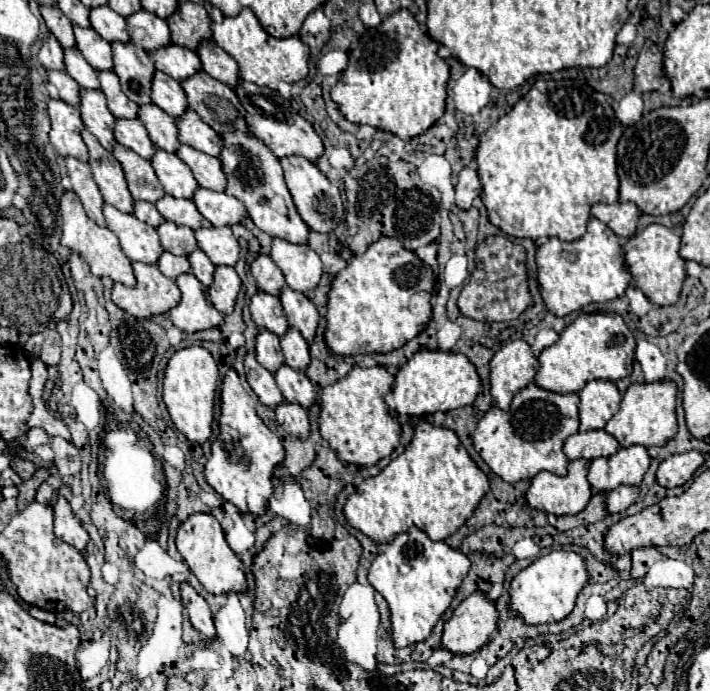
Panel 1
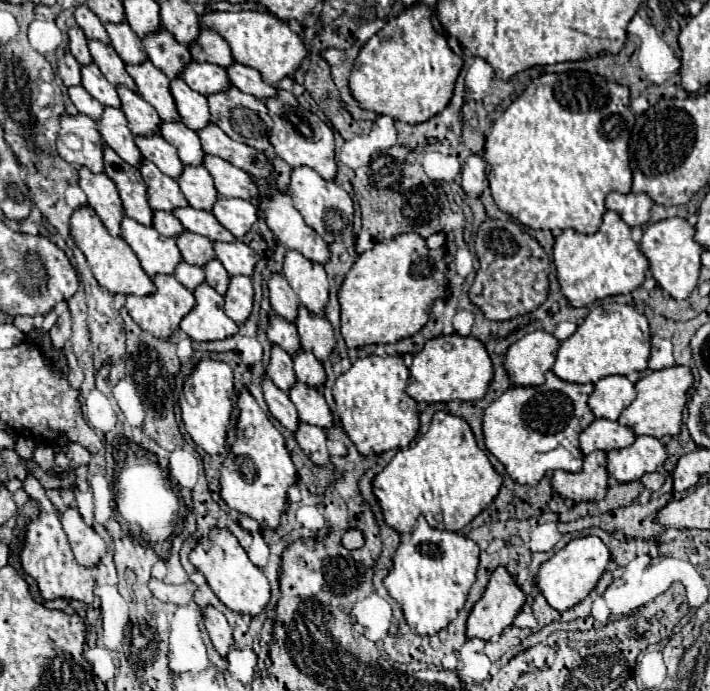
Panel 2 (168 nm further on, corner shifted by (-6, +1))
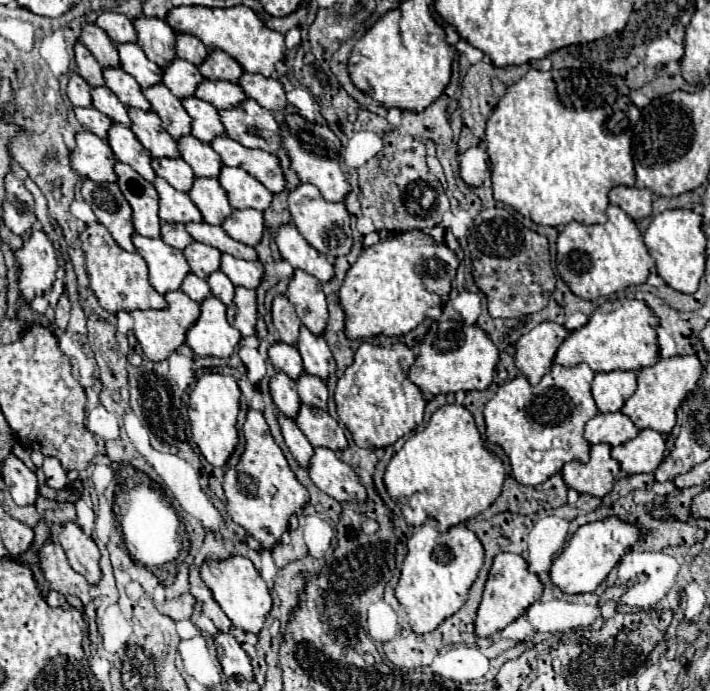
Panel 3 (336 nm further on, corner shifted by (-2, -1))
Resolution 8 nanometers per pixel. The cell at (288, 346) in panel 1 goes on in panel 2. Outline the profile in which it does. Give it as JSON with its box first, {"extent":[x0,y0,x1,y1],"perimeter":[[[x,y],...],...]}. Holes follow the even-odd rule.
{"extent":[294,350,326,390],"perimeter":[[[300,350],[298,356],[294,356],[294,370],[296,370],[296,378],[298,382],[320,390],[326,382],[326,372],[322,368],[322,364],[318,360],[314,360],[312,352]]]}

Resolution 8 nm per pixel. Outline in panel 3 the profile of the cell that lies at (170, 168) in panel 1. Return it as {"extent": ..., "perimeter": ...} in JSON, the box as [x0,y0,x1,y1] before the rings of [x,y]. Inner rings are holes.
{"extent":[188,178,232,224],"perimeter":[[[196,178],[188,196],[208,224],[222,224],[232,212],[226,192],[220,188],[216,178]]]}

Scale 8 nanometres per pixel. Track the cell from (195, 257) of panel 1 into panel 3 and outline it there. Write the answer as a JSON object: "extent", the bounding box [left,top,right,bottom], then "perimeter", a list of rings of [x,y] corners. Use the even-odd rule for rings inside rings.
{"extent":[208,270,234,306],"perimeter":[[[216,270],[214,274],[210,274],[208,276],[208,284],[212,288],[212,294],[216,298],[220,298],[226,306],[232,302],[232,298],[234,298],[234,284],[230,282],[230,278],[224,272]]]}

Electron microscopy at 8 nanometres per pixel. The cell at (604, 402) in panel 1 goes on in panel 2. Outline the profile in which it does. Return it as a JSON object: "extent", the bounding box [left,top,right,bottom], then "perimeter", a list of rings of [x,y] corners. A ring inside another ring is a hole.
{"extent":[588,376,636,420],"perimeter":[[[604,376],[594,384],[594,392],[588,400],[596,418],[618,420],[622,410],[636,398],[634,384],[626,376]]]}

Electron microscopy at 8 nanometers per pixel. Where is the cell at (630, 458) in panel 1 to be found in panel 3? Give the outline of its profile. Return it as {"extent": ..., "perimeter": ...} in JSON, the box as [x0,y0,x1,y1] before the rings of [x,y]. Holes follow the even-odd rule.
{"extent":[612,430,664,474],"perimeter":[[[640,430],[640,434],[612,448],[612,458],[626,474],[650,474],[664,460],[664,438],[656,430]]]}

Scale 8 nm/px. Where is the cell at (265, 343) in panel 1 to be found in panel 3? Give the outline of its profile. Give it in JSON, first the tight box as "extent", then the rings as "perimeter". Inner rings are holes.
{"extent":[270,370,300,418],"perimeter":[[[278,370],[270,378],[270,394],[280,412],[284,412],[290,418],[296,418],[296,412],[300,408],[300,398],[296,392],[296,382],[288,374],[282,374]]]}

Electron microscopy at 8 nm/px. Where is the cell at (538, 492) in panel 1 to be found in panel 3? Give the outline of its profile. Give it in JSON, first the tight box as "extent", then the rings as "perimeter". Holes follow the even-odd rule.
{"extent":[562,444,620,498],"perimeter":[[[596,444],[590,448],[590,460],[586,464],[568,462],[562,468],[562,478],[568,488],[574,488],[580,494],[590,494],[596,498],[606,496],[620,472],[620,466],[610,456],[610,446]]]}

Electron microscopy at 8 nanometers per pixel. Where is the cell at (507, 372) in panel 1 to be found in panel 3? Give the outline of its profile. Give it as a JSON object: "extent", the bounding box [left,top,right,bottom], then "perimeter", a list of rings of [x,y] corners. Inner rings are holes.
{"extent":[514,322,568,386],"perimeter":[[[542,322],[516,342],[514,364],[532,386],[536,386],[550,370],[554,354],[566,336],[568,330],[564,326]]]}

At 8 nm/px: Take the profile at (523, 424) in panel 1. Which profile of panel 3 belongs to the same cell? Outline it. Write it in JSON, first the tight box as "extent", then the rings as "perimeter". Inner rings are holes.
{"extent":[486,364,598,486],"perimeter":[[[554,364],[536,386],[518,376],[500,386],[494,398],[486,402],[486,438],[506,452],[516,482],[538,486],[560,472],[566,462],[588,462],[590,446],[582,434],[586,422],[598,414],[590,394],[592,380],[594,372],[588,364],[574,368]]]}

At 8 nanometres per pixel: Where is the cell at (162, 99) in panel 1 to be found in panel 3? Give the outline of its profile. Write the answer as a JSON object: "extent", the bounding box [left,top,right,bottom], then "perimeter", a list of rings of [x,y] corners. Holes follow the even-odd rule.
{"extent":[182,98,224,142],"perimeter":[[[182,98],[182,106],[192,118],[192,136],[202,142],[210,142],[212,138],[224,134],[224,126],[220,122],[218,110],[210,102],[202,102],[200,98]]]}

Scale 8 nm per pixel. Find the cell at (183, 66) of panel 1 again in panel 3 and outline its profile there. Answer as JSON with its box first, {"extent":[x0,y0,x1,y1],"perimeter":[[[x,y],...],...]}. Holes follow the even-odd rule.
{"extent":[196,78,246,110],"perimeter":[[[204,78],[198,84],[196,90],[196,98],[210,102],[212,106],[216,106],[218,110],[222,108],[232,108],[236,104],[240,104],[246,94],[242,92],[242,88],[234,82],[226,82],[226,80],[208,80]]]}

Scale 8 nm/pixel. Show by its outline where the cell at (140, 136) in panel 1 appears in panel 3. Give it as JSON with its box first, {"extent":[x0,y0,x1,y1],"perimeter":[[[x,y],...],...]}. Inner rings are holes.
{"extent":[152,158,194,192],"perimeter":[[[152,158],[154,172],[176,190],[188,192],[194,182],[194,172],[182,158]]]}

